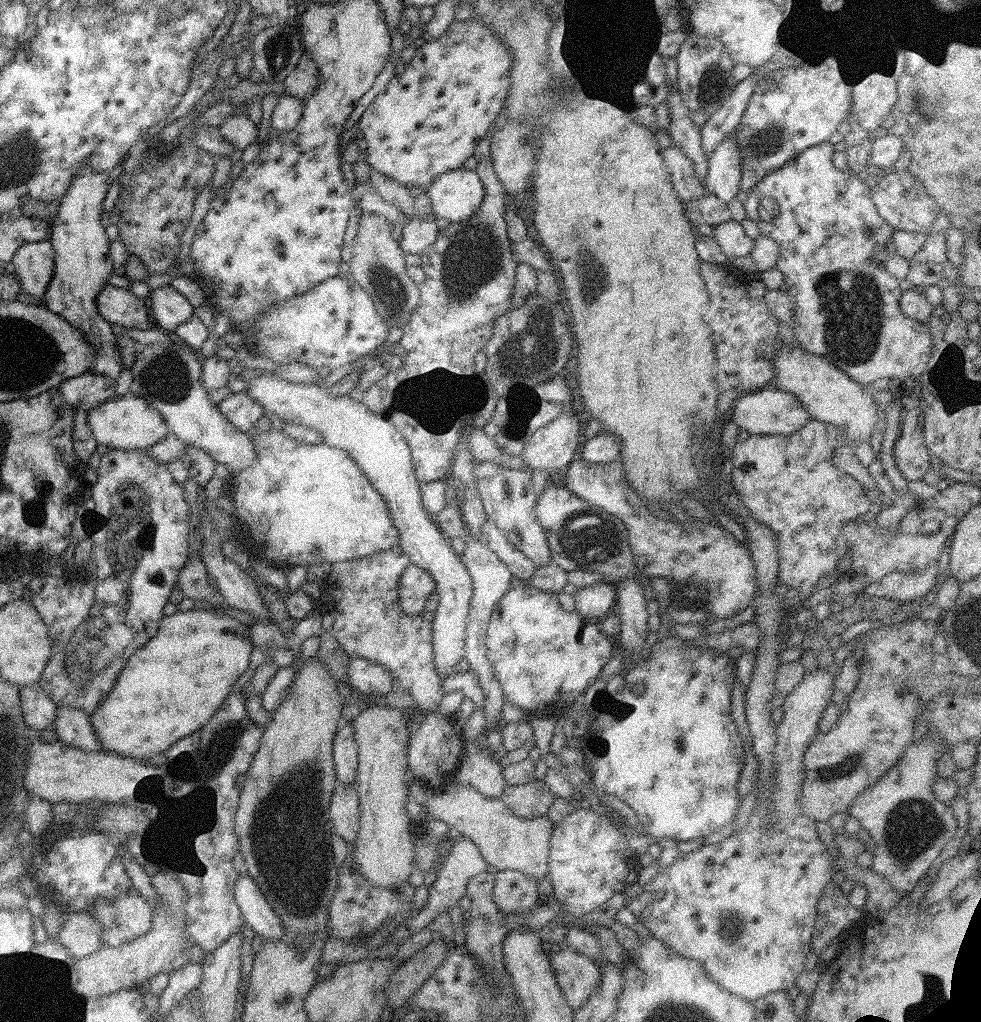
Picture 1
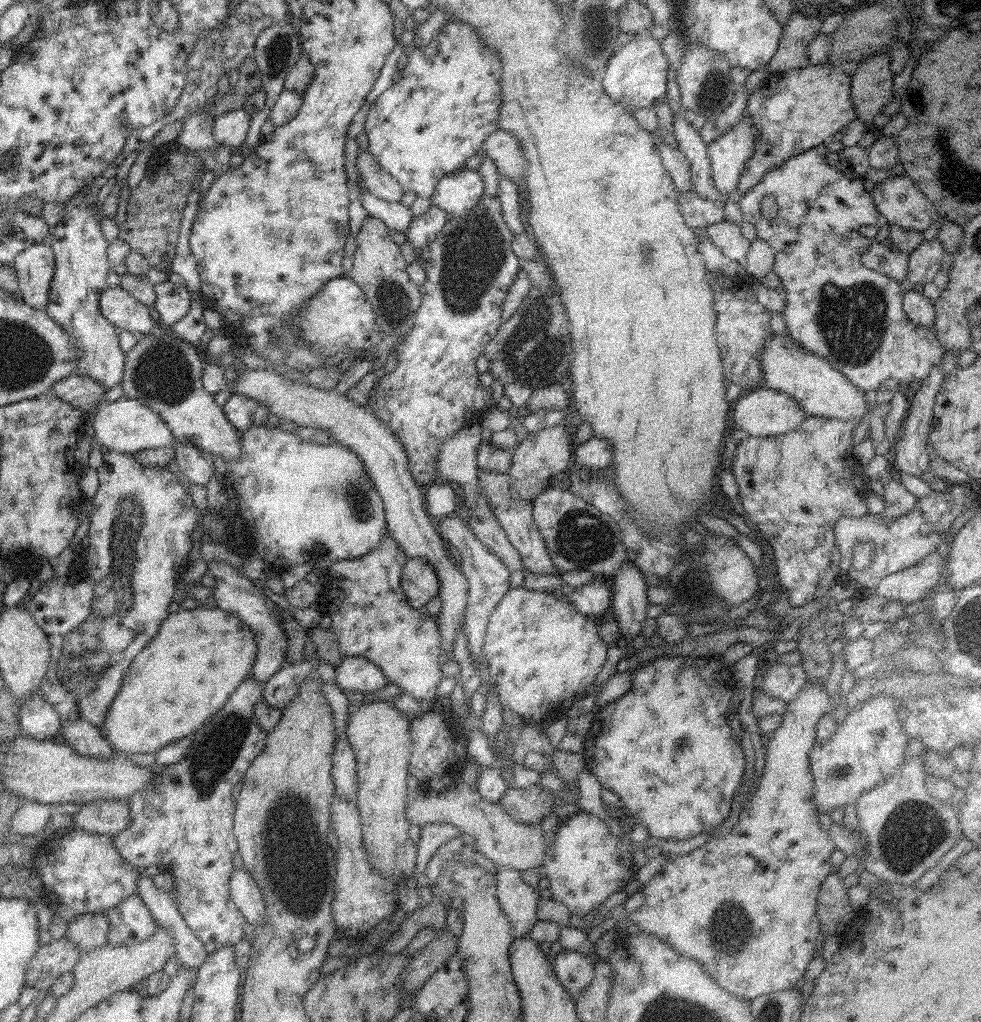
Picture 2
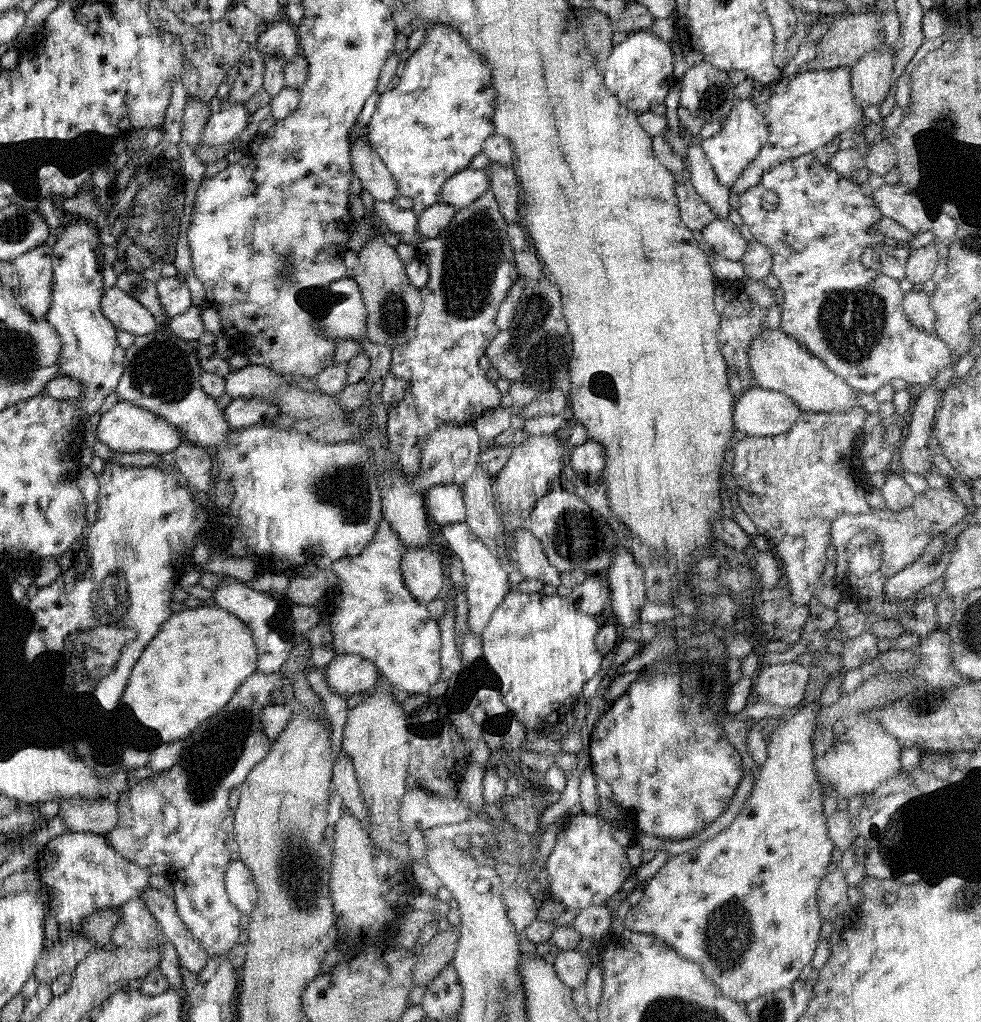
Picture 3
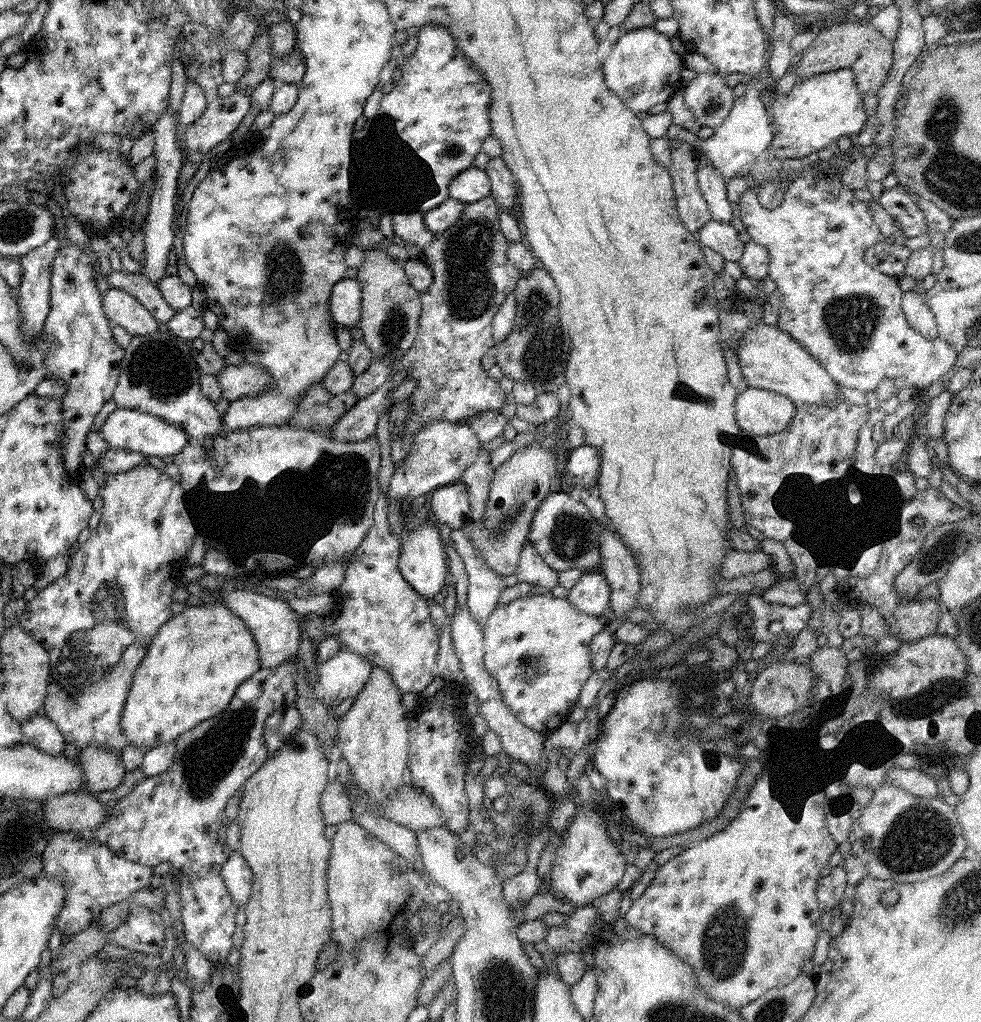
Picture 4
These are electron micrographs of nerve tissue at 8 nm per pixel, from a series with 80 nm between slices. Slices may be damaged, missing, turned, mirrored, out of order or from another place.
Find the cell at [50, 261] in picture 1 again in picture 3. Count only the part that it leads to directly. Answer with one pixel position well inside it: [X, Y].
[36, 270]

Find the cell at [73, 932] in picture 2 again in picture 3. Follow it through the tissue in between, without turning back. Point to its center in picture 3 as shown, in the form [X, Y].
[99, 926]

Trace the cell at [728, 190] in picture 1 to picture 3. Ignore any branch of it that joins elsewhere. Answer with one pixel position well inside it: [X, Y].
[745, 130]

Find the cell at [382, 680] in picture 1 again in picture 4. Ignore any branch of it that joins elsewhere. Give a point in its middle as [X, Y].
[179, 817]

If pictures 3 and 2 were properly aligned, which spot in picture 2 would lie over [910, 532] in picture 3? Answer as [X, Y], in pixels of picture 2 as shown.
[910, 532]

